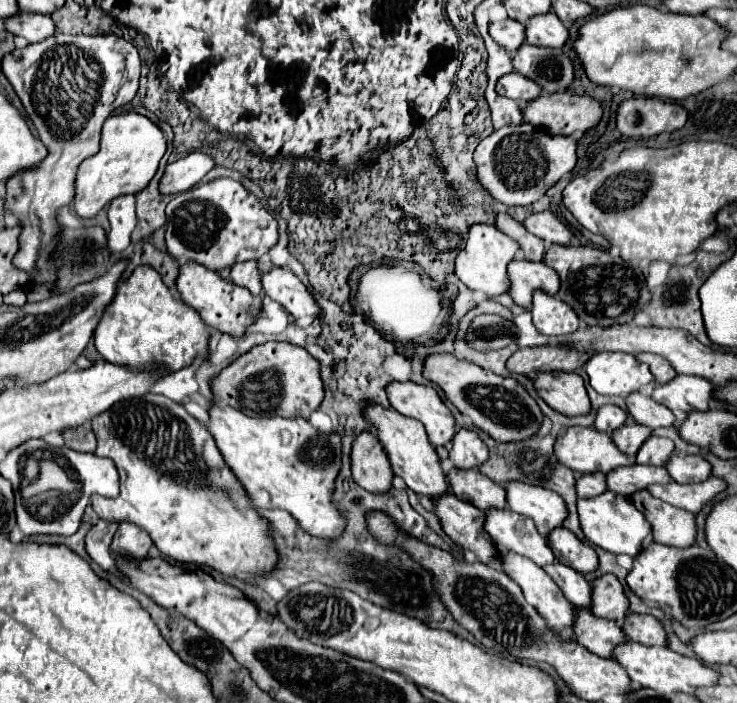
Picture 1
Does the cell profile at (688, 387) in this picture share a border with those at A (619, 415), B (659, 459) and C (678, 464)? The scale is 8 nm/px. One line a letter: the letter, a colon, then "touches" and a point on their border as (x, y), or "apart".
A: apart
B: apart
C: apart

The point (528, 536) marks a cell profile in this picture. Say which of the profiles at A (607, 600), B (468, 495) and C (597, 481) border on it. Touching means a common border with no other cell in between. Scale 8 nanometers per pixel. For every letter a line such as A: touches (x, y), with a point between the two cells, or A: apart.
A: apart
B: touches (494, 507)
C: apart

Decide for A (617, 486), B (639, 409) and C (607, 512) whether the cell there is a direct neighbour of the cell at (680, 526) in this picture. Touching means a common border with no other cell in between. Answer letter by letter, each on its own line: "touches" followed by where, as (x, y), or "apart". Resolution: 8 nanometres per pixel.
A: touches (639, 490)
B: apart
C: touches (645, 518)

